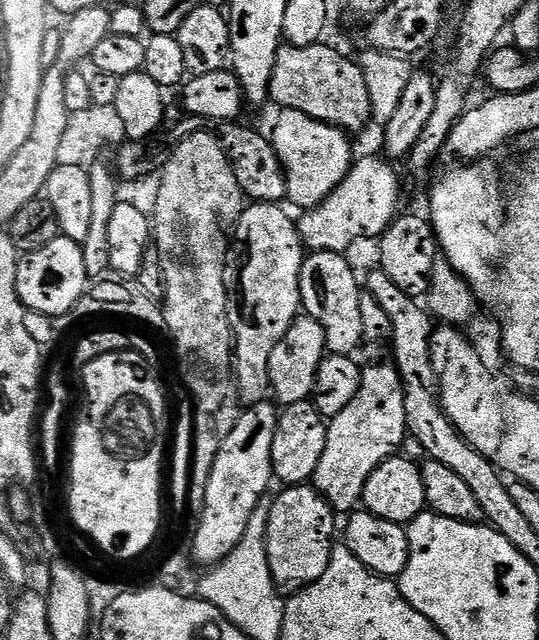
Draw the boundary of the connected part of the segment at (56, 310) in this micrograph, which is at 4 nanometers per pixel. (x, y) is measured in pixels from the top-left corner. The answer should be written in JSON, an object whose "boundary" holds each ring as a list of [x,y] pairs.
{"boundary":[[[61,235],[58,239],[54,239],[54,243],[46,243],[46,247],[38,247],[38,251],[23,254],[20,257],[16,278],[18,295],[25,309],[33,314],[41,313],[47,319],[66,316],[77,308],[75,305],[83,297],[86,297],[86,290],[90,285],[90,279],[86,275],[83,244]]]}

